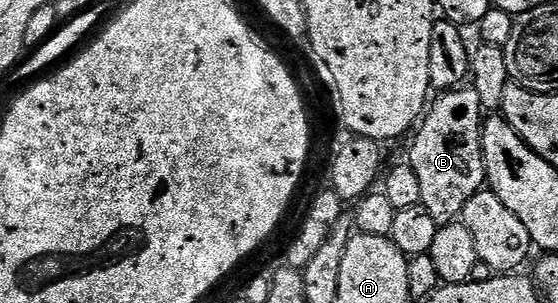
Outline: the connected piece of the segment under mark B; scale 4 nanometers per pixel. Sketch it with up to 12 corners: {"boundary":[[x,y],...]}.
{"boundary":[[475,88],[442,92],[407,157],[442,227],[486,184]]}

